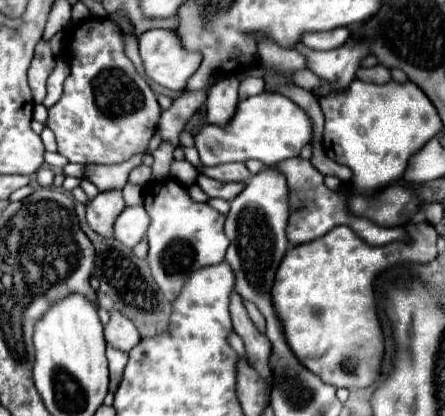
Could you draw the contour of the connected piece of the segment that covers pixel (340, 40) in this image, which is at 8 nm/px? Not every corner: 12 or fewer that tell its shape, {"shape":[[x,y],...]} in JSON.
{"shape":[[351,28],[311,32],[301,42],[311,50],[333,50],[345,44]]}

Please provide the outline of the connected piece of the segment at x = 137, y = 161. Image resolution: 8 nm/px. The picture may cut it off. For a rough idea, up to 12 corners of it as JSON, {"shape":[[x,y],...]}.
{"shape":[[138,154],[117,166],[87,166],[85,178],[99,192],[123,190]]}

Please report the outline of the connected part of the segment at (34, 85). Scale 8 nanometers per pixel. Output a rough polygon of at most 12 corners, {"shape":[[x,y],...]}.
{"shape":[[47,40],[35,46],[29,68],[29,86],[35,104],[47,94],[47,78],[55,56]]}

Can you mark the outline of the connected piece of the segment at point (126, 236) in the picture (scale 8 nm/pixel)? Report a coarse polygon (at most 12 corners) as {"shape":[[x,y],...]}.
{"shape":[[143,206],[125,208],[115,222],[115,238],[135,248],[151,220]]}

